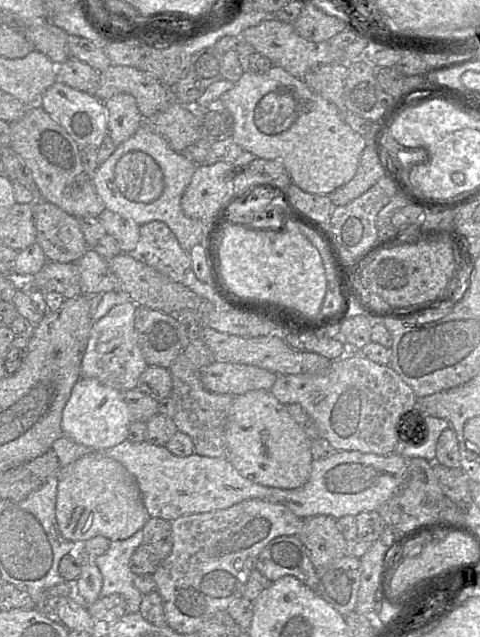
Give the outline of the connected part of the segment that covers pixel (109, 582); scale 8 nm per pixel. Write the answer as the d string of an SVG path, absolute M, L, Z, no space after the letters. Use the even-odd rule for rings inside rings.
M141 530L124 540L111 541L108 550L93 559L102 575L100 597L120 594L126 603L126 613L139 612L143 595L133 585L134 574L129 562L134 551L142 544Z

